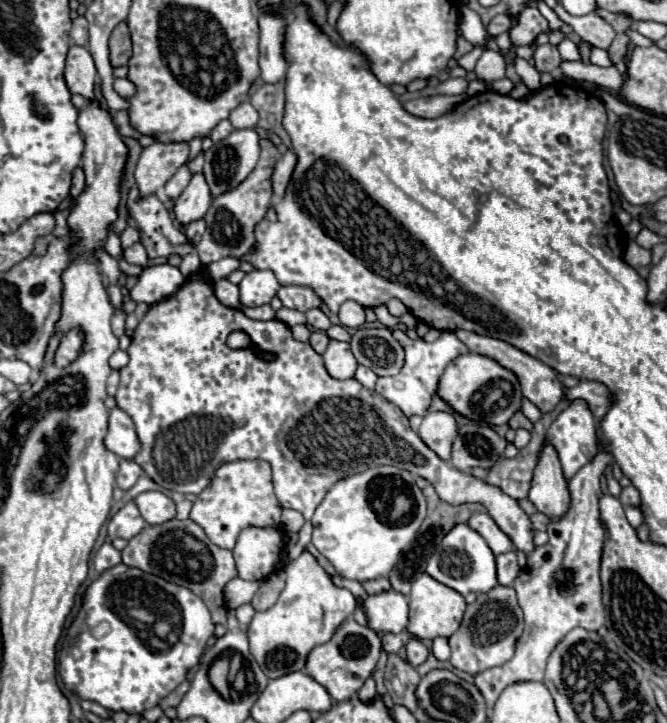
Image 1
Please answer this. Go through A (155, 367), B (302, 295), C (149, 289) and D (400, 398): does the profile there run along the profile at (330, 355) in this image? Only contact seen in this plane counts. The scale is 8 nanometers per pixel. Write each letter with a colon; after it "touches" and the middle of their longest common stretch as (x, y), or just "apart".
A: touches (331, 375)
B: apart
C: apart
D: apart

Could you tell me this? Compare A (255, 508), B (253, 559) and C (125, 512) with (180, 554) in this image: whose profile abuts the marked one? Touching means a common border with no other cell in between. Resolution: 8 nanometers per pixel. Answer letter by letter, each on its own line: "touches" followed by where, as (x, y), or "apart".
A: touches (209, 537)
B: touches (234, 563)
C: touches (136, 533)

